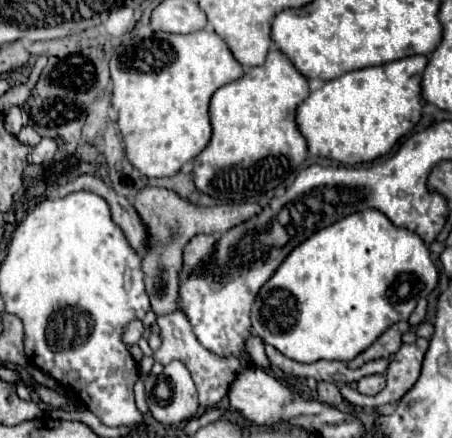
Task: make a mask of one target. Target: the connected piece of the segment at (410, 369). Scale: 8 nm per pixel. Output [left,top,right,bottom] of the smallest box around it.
[341,338,429,406]

